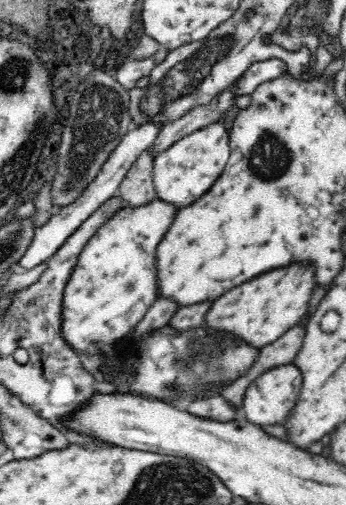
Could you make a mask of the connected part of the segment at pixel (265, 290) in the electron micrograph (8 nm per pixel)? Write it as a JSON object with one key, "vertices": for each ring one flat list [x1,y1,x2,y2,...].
{"vertices":[[290,264,276,268,238,285,216,299,204,316,204,328,210,332,230,334,232,338,240,339,255,348,261,348,277,339,286,331,299,323,302,317,307,316,308,301,314,290,314,268,308,264]]}

